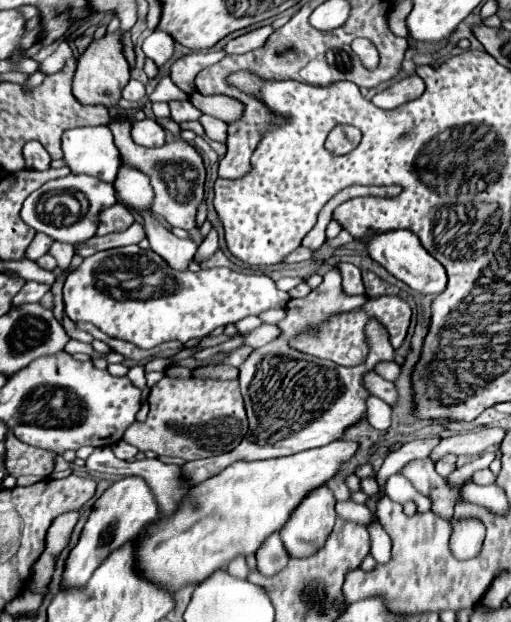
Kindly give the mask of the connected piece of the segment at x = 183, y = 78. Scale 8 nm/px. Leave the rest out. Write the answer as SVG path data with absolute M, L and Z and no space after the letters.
M206 51L206 53L190 53L190 55L184 55L184 57L180 57L172 65L170 77L172 77L174 85L178 85L182 91L190 93L190 91L194 91L194 79L196 79L196 75L204 67L208 67L212 63L218 63L224 57L226 57L224 51Z

